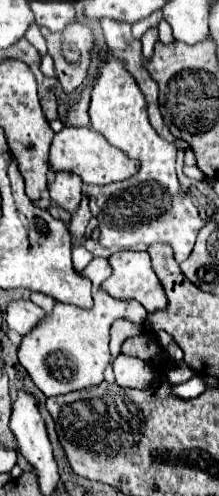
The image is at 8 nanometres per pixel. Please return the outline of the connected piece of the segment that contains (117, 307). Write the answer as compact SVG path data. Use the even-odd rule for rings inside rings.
M94 257L88 263L88 267L84 271L80 271L80 275L92 281L94 305L90 309L80 309L76 305L56 301L52 313L48 313L44 319L40 319L40 323L30 333L26 333L20 343L18 359L20 359L22 367L28 371L28 375L32 377L34 385L46 397L56 397L56 395L64 395L64 393L70 393L76 389L84 389L84 387L102 383L104 381L102 373L104 373L106 365L112 361L110 349L108 349L108 343L110 343L108 329L110 329L112 321L126 318L134 323L143 323L147 316L144 307L137 301L114 299L100 287L112 275L112 267L110 267L108 259ZM54 351L62 351L72 361L74 371L72 371L70 379L58 379L58 371L46 371L46 357Z

